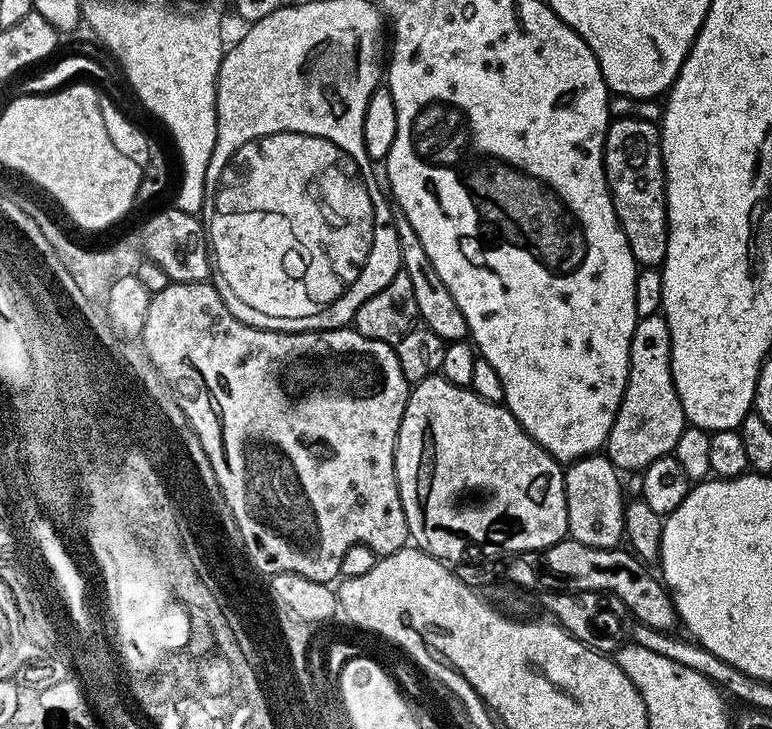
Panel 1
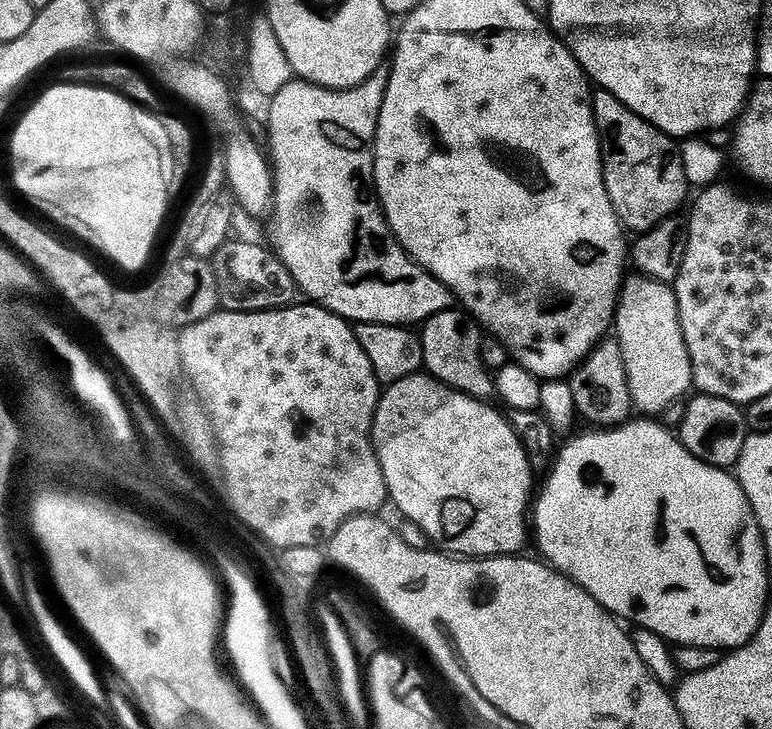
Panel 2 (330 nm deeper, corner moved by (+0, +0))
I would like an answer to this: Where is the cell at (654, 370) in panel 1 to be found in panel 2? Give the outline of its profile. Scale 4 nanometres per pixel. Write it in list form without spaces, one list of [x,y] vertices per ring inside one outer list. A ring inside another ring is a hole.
[[[629,275],[621,283],[616,302],[614,336],[624,352],[632,407],[637,413],[663,413],[665,408],[685,395],[683,392],[687,388],[693,387],[692,363],[686,350],[672,284],[664,284],[649,276]]]

